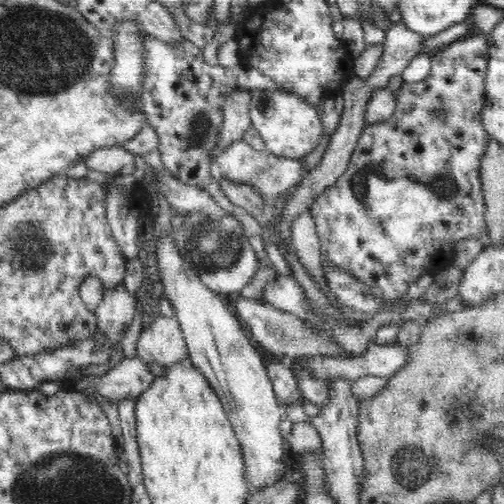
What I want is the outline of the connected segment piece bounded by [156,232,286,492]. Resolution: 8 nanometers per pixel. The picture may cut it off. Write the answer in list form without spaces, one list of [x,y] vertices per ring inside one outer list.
[[[173,232],[158,238],[156,265],[164,285],[162,294],[173,305],[189,358],[222,401],[240,443],[245,479],[251,484],[252,492],[280,482],[286,472],[282,460],[284,440],[279,427],[284,410],[278,403],[262,355],[250,343],[251,337],[243,329],[236,313],[228,310],[219,293],[208,288],[179,253],[173,241]]]

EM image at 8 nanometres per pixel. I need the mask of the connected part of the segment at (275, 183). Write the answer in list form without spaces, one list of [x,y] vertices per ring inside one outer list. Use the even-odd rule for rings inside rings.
[[[238,140],[221,149],[211,162],[211,176],[216,179],[228,179],[248,185],[261,197],[276,200],[296,187],[307,175],[300,159],[287,159],[268,153],[256,151],[244,140]]]

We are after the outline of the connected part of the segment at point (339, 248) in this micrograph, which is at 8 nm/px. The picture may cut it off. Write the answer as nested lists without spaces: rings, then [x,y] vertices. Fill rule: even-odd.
[[[472,31],[464,37],[464,40],[456,40],[456,43],[446,45],[440,51],[431,54],[430,58],[431,72],[428,74],[428,78],[416,83],[403,82],[402,86],[394,93],[397,100],[395,114],[380,124],[372,124],[372,126],[365,126],[362,129],[355,146],[355,152],[352,153],[344,174],[340,176],[336,184],[326,188],[310,208],[320,239],[321,257],[326,259],[330,265],[342,267],[344,271],[348,271],[356,279],[364,281],[372,289],[374,295],[385,301],[402,297],[407,292],[410,282],[419,276],[423,274],[435,276],[442,269],[452,265],[456,241],[467,238],[478,240],[482,234],[488,232],[484,218],[486,207],[479,172],[487,142],[491,138],[488,131],[484,129],[481,120],[481,113],[487,102],[486,97],[484,97],[486,95],[485,77],[489,62],[487,34],[484,31]]]

